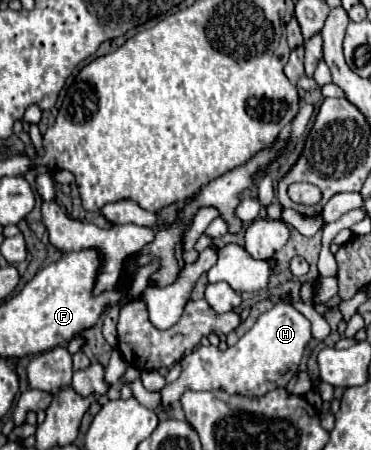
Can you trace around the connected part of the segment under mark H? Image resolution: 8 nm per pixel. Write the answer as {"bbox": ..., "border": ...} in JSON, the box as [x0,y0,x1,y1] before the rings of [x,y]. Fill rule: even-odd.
{"bbox":[160,304,310,406],"border":[[[274,304],[268,312],[260,314],[256,324],[226,352],[220,352],[216,346],[198,346],[192,354],[182,358],[182,376],[166,384],[160,392],[162,406],[174,404],[180,400],[186,388],[192,390],[218,390],[224,388],[228,394],[244,396],[264,396],[274,388],[284,388],[290,378],[298,372],[298,364],[306,350],[310,334],[310,322],[290,304]]]}

